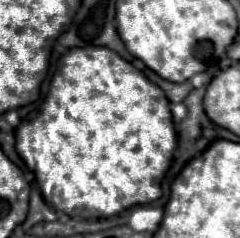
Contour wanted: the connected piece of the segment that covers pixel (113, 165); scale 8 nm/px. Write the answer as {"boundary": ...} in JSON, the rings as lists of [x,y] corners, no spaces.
{"boundary":[[[94,45],[70,49],[38,116],[28,121],[17,130],[16,150],[35,174],[44,201],[56,211],[74,219],[100,219],[162,195],[160,183],[176,147],[170,101],[116,51]]]}

